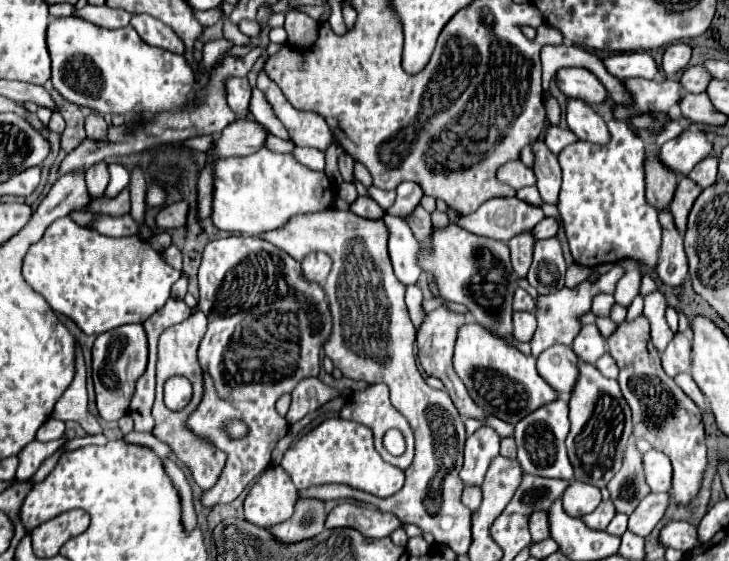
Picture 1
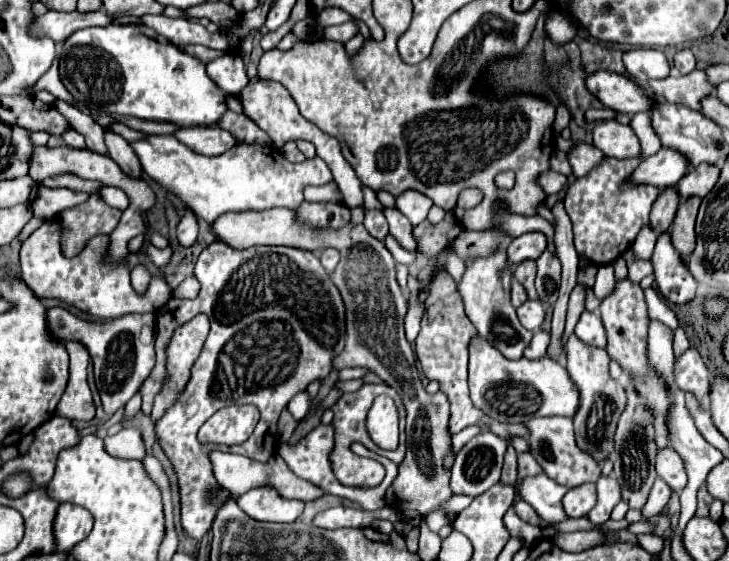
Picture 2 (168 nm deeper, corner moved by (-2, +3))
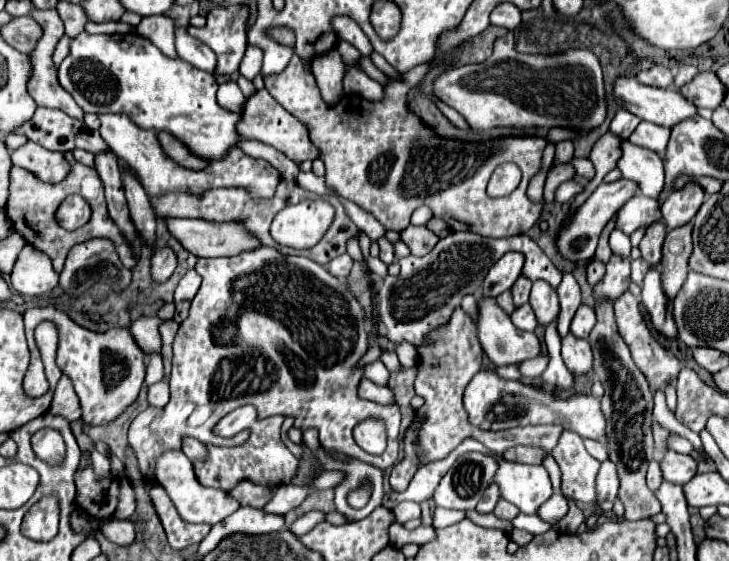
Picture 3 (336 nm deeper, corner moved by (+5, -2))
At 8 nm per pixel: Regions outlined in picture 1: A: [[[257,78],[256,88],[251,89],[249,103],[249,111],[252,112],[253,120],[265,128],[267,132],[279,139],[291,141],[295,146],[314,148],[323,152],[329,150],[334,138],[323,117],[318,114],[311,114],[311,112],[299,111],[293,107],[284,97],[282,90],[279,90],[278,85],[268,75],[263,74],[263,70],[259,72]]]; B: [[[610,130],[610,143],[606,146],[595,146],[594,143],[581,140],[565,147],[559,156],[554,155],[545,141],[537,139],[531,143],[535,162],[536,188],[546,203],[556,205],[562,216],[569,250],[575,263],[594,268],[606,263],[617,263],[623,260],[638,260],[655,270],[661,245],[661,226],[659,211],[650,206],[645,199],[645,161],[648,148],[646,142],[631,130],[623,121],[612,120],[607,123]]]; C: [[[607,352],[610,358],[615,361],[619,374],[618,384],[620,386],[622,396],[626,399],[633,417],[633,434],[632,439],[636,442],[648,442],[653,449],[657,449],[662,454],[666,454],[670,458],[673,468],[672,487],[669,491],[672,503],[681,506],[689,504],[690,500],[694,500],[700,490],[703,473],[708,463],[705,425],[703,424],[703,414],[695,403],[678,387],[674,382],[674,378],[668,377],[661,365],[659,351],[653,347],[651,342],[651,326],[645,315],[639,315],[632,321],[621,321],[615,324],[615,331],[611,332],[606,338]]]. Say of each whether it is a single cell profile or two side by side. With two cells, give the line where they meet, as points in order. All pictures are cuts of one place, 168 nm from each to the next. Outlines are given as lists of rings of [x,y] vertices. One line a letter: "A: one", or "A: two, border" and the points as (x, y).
A: two, border (256, 87), (280, 124), (288, 132), (291, 140)
B: two, border (557, 156), (561, 173), (557, 206)
C: one

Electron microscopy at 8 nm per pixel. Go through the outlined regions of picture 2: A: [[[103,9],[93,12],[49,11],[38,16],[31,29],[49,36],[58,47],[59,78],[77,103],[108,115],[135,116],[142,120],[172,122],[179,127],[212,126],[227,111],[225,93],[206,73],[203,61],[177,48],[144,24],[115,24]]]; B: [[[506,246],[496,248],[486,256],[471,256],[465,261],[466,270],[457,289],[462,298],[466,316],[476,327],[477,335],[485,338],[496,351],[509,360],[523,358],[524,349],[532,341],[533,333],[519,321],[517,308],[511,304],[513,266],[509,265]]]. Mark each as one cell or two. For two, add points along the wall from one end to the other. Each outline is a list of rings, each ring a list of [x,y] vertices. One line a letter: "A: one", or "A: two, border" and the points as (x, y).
A: two, border (113, 23), (105, 26), (94, 25), (76, 29), (59, 48)
B: one

